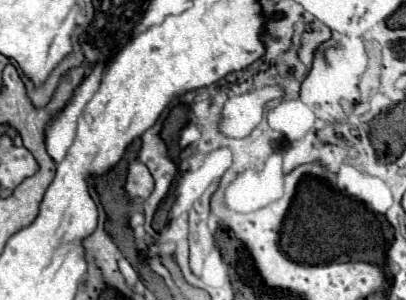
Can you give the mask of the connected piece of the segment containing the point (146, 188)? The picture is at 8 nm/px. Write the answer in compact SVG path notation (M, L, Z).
M132 161L128 165L128 177L124 187L132 199L146 199L154 189L154 179L146 165L142 165L140 161Z

